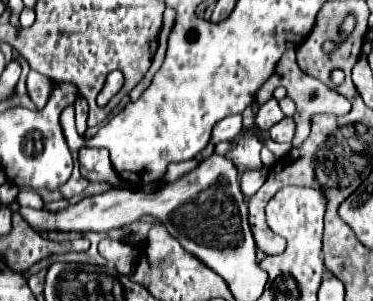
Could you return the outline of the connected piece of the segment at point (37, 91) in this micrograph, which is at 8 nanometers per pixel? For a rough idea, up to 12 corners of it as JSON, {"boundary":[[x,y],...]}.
{"boundary":[[30,70],[26,86],[38,110],[52,90],[51,80]]}

